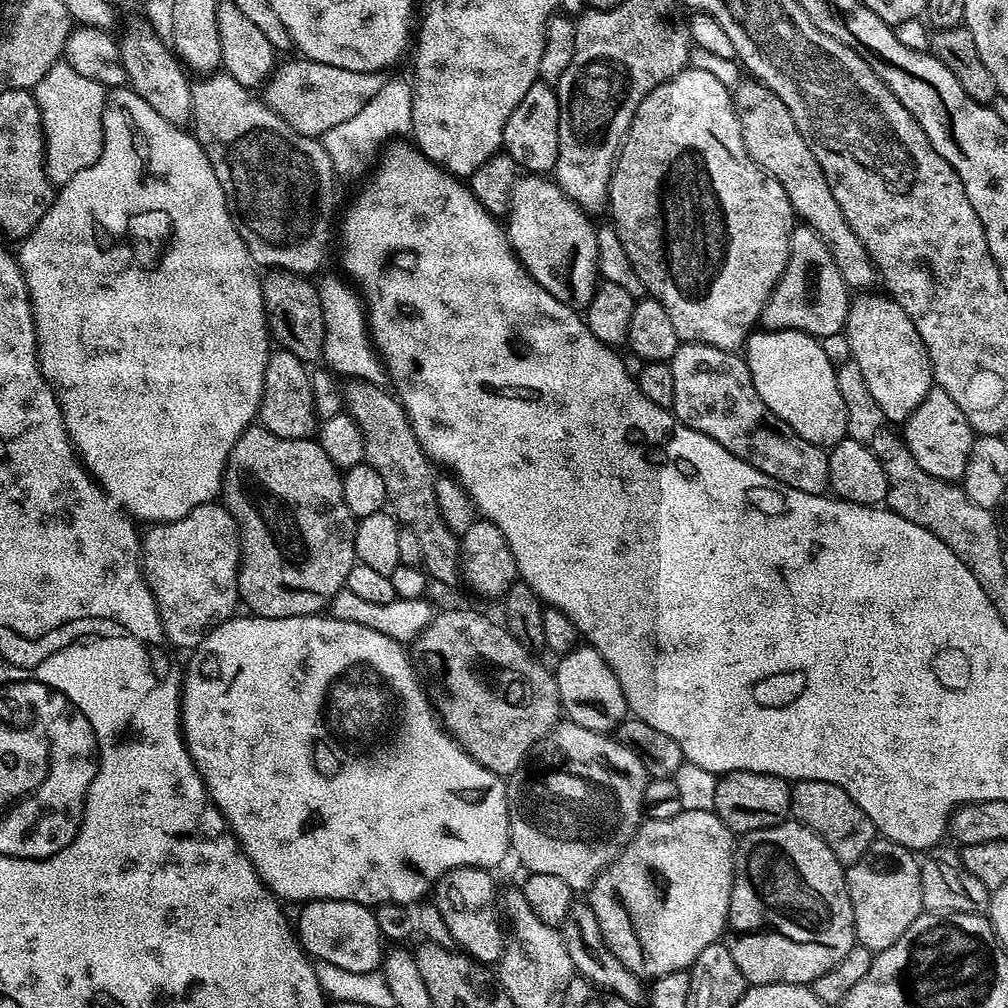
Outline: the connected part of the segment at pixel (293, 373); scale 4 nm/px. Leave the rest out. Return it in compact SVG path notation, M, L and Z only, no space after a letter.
M283 350L269 351L258 420L263 428L270 430L270 434L278 434L278 438L307 440L317 435L318 421L314 410L312 377L305 361Z

